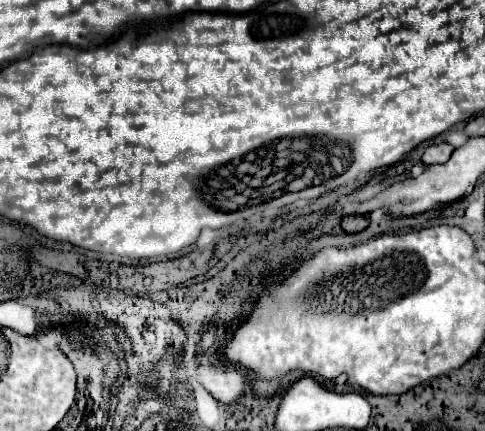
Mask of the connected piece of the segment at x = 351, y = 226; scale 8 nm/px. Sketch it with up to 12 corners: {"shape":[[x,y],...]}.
{"shape":[[368,215],[342,217],[346,233],[358,233],[368,227]]}

